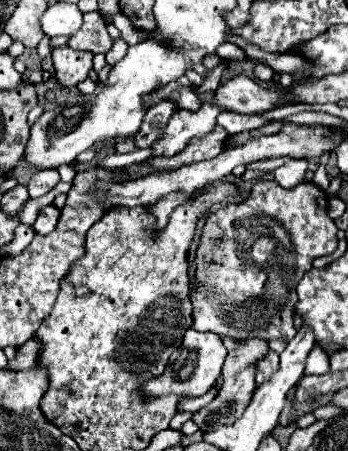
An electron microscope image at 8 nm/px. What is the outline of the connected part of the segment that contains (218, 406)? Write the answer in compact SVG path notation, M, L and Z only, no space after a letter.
M226 336L226 338L222 338L222 342L228 350L228 356L226 356L226 362L222 368L222 388L220 388L218 396L208 406L194 412L194 418L192 418L202 432L210 432L210 430L216 430L220 426L234 424L234 420L238 420L242 416L242 412L250 404L254 390L256 390L256 380L254 380L256 378L256 362L262 360L270 352L268 342L262 338L234 340L234 338Z

